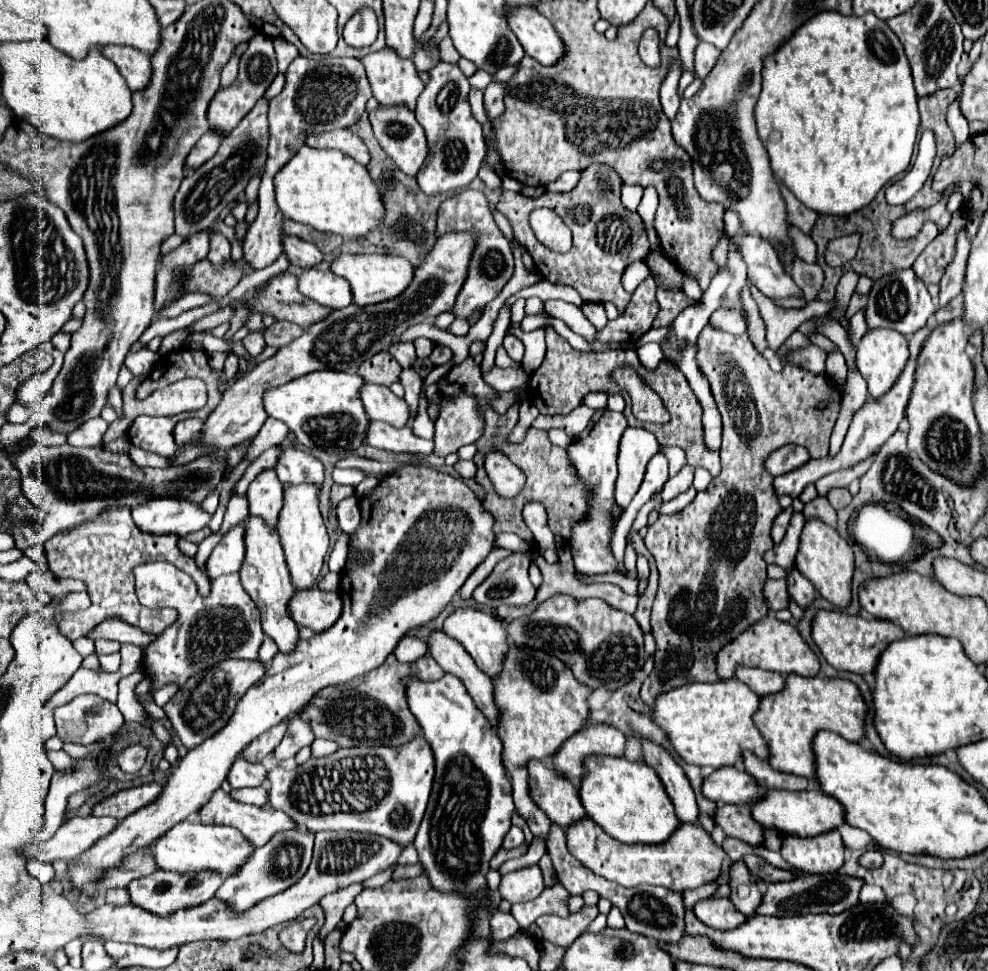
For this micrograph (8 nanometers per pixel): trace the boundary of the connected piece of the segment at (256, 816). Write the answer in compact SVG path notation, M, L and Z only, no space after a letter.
M218 789L216 793L212 793L212 799L200 809L200 821L202 823L214 823L214 825L230 825L236 827L254 847L264 845L272 835L286 831L286 829L294 829L296 823L284 813L274 809L272 805L244 805L244 803L236 803L228 793L224 793L222 789Z

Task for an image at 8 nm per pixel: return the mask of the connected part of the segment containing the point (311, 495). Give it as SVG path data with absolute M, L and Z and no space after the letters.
M284 483L284 507L278 523L280 543L284 547L286 563L296 589L308 589L316 583L322 559L328 551L328 531L318 509L318 489L310 483Z

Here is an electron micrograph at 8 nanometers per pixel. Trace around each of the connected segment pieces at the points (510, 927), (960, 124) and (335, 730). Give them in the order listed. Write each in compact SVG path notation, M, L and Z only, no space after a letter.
M494 911L492 913L490 925L492 925L492 935L494 935L496 941L510 939L516 931L520 931L518 921L510 913L502 913L502 911Z
M958 99L954 103L950 103L948 111L946 111L946 121L948 121L948 127L952 129L954 133L954 139L956 139L956 145L964 143L968 137L970 137L970 131L968 131L968 119L964 119L962 111L960 111L960 105L958 105Z
M392 653L380 667L376 667L376 671L370 671L362 679L350 685L324 687L324 691L316 693L298 715L312 727L312 733L316 737L336 741L338 747L404 745L420 733L420 727L410 715L406 703L404 685L400 681L404 675L416 675L420 679L440 679L444 671L428 653L412 663L400 663Z

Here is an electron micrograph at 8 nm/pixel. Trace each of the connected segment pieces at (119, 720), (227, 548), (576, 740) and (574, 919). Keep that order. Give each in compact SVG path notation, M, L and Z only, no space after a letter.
M80 695L72 699L72 703L66 703L64 707L56 707L54 721L56 721L58 737L64 743L76 743L76 745L96 743L104 737L114 735L124 725L124 717L120 709L114 703L104 703L104 699L100 699L98 695Z
M234 527L226 533L226 537L220 541L220 545L214 547L212 555L206 559L206 571L208 577L220 577L224 573L234 573L240 569L244 559L244 541L242 541L244 527Z
M604 723L586 725L576 735L572 735L572 739L566 739L564 747L560 747L556 755L552 755L552 767L556 773L564 775L578 787L584 773L582 761L586 755L622 757L624 745L626 737L622 731Z
M584 907L582 911L572 913L566 919L560 919L556 915L542 915L538 917L536 923L542 929L544 939L564 947L570 945L580 933L584 933L596 915L598 915L598 907Z

